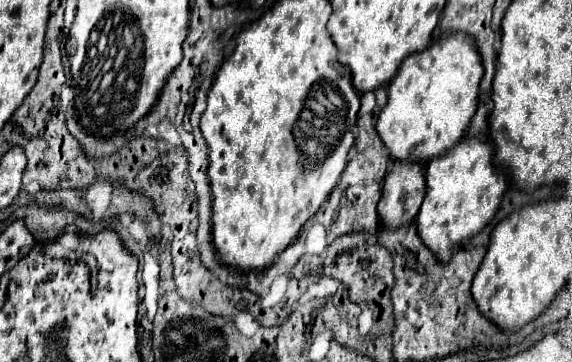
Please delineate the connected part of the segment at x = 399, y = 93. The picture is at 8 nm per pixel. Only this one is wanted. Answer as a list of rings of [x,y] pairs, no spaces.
[[[454,33],[426,51],[404,59],[388,87],[388,103],[378,115],[376,131],[396,161],[426,163],[446,153],[466,135],[478,105],[478,87],[482,79],[480,55],[468,35]]]

